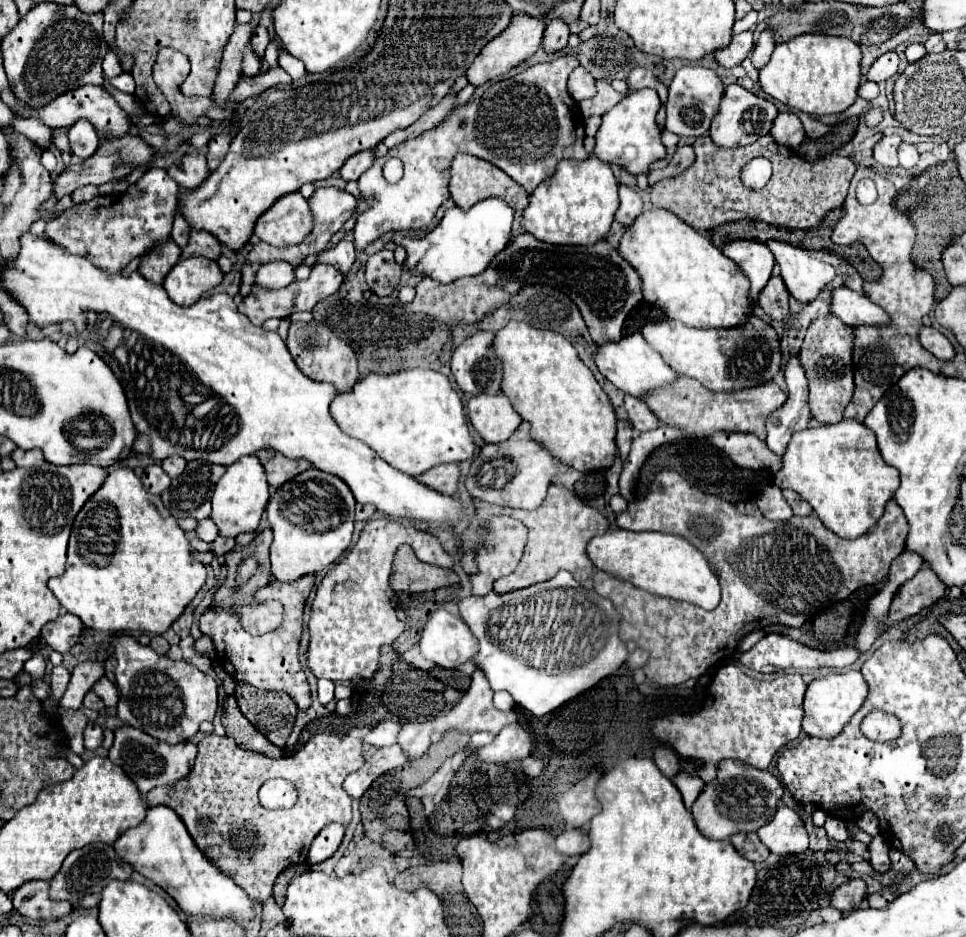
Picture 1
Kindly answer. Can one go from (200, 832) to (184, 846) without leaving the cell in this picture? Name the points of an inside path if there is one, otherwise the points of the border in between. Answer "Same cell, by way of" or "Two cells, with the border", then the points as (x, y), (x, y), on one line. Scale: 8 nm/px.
Two cells, with the border (169, 807), (181, 818), (191, 838), (202, 850), (202, 853), (205, 853), (205, 856), (219, 869)

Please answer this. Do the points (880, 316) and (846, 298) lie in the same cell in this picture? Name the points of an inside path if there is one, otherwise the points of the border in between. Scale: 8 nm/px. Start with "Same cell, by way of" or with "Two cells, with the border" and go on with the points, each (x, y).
Same cell, by way of (861, 310)

